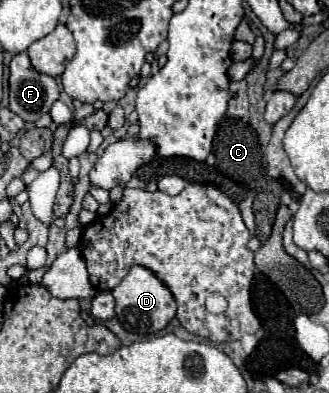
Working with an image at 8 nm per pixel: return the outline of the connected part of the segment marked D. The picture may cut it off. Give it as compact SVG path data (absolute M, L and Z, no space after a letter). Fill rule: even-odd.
M132 266L126 278L112 290L116 298L116 316L120 324L138 334L154 334L158 330L164 330L168 322L176 316L176 300L168 286L148 268L144 266Z

